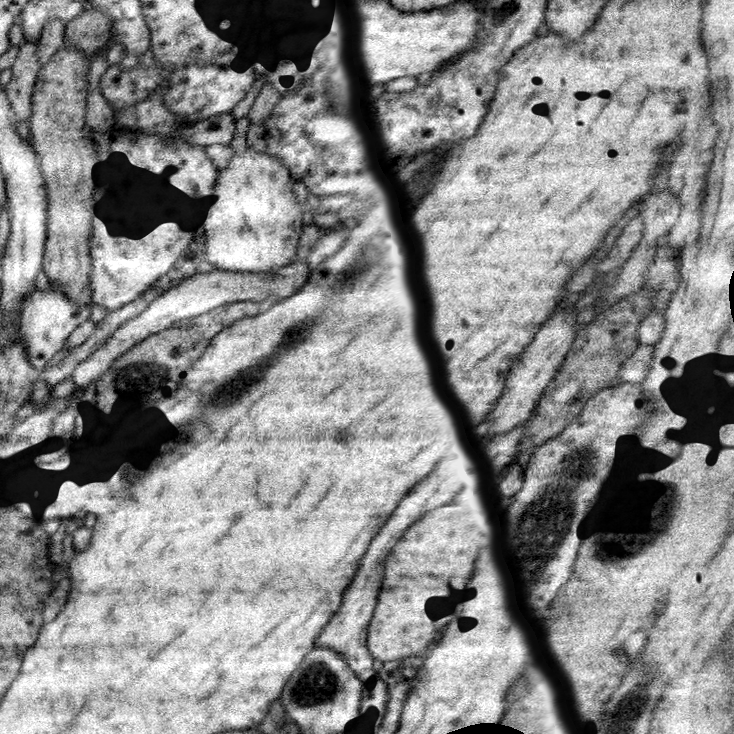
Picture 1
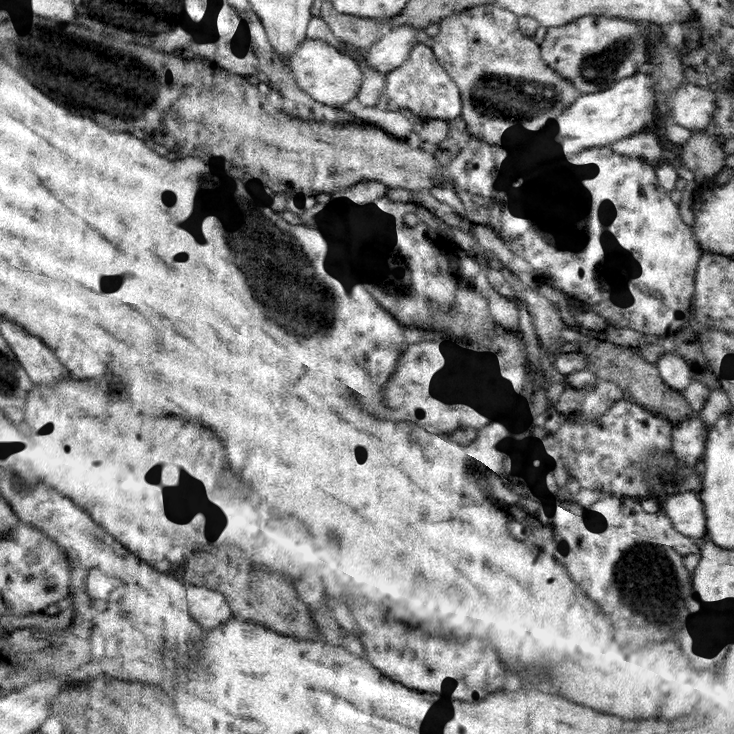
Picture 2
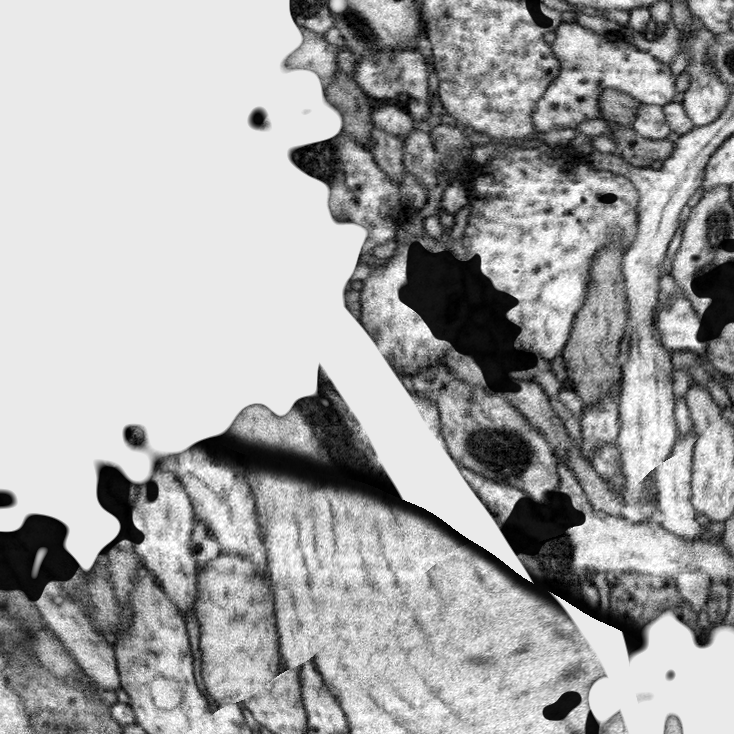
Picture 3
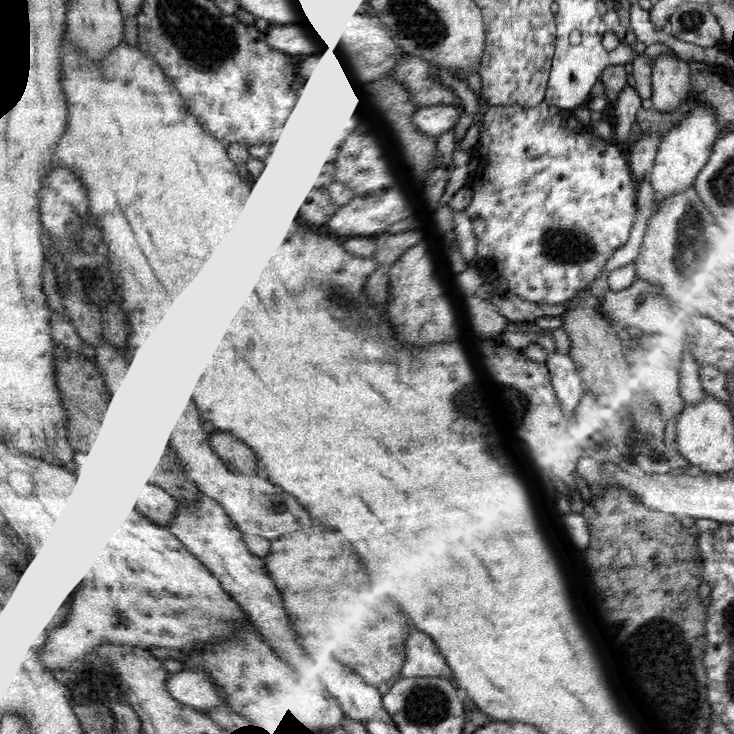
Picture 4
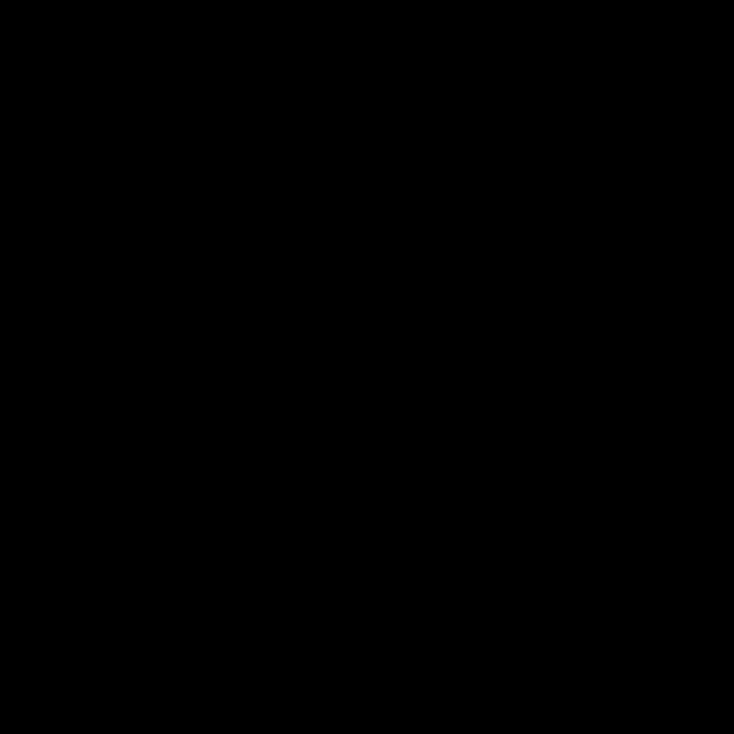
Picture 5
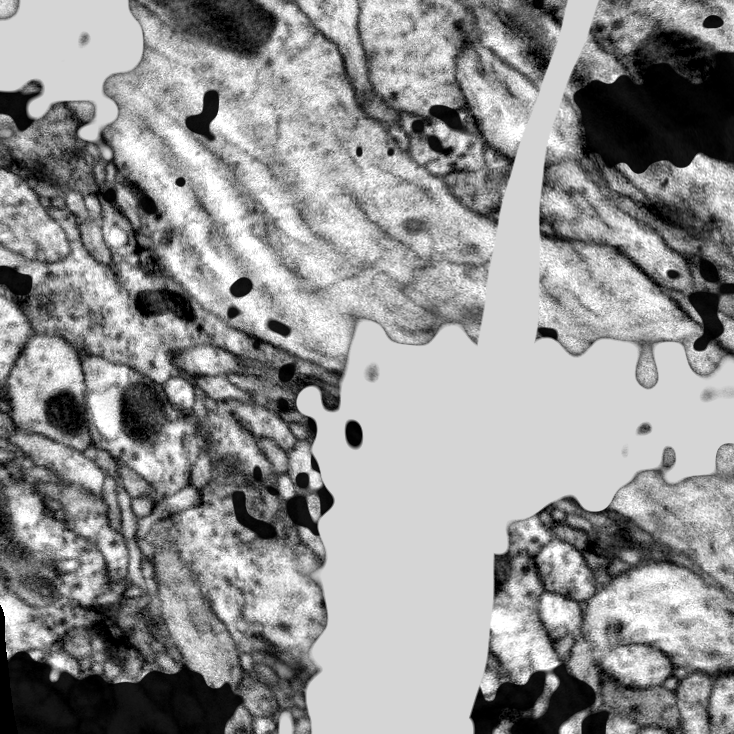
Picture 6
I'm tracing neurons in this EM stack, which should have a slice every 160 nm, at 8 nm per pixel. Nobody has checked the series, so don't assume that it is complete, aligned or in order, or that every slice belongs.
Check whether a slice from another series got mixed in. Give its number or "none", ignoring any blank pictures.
none

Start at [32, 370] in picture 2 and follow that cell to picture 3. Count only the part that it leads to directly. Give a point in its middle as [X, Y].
[326, 718]

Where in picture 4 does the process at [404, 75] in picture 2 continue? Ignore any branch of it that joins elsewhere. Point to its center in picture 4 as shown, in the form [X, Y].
[712, 343]

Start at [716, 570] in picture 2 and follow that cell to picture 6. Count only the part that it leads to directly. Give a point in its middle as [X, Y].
[635, 666]

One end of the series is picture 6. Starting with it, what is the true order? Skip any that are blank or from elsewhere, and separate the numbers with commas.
6, 1, 3, 4, 2

